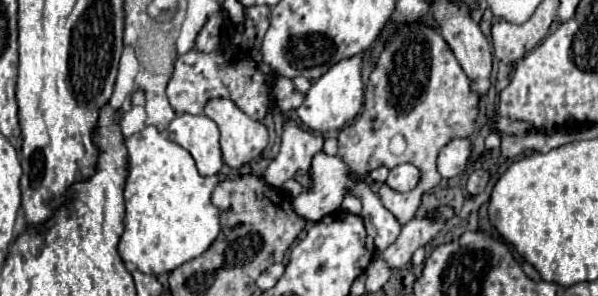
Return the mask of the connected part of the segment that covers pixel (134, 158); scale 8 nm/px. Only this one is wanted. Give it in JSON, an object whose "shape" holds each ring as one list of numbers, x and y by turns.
{"shape":[[146,126,142,132,126,138,128,148,128,180,124,186,126,198,126,216,124,216,124,234,118,242,118,252,124,262,132,262,144,274,166,274,184,262,200,256,208,250,214,238,220,232,220,210,210,202,212,190,220,180,238,178,237,173,219,173,216,176,200,176,194,164,194,158,188,150,174,144,154,126]]}

